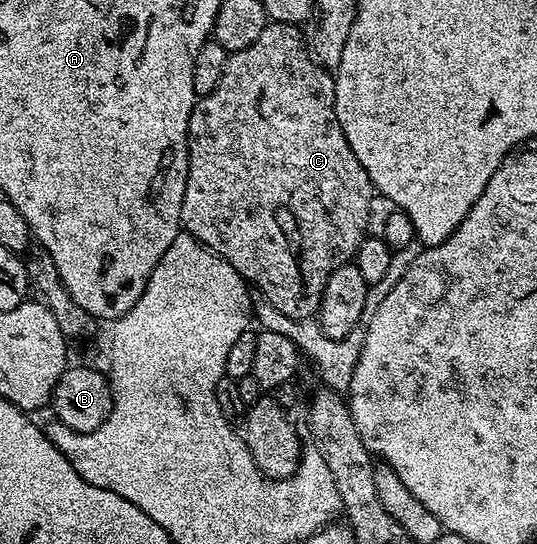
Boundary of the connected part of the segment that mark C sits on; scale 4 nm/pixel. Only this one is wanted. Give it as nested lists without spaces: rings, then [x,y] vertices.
[[[270,22],[262,34],[258,34],[257,40],[246,46],[246,50],[229,55],[218,86],[214,86],[210,94],[197,99],[188,127],[188,177],[180,223],[185,233],[228,262],[256,292],[261,292],[259,295],[268,300],[275,310],[281,311],[287,318],[310,320],[319,313],[322,290],[326,290],[330,274],[334,274],[338,266],[353,263],[358,246],[369,235],[368,219],[372,216],[374,189],[366,170],[362,170],[362,162],[354,158],[354,150],[350,150],[350,142],[346,142],[346,134],[336,117],[336,81],[333,73],[313,60],[309,45],[300,37],[300,32],[297,25]]]

